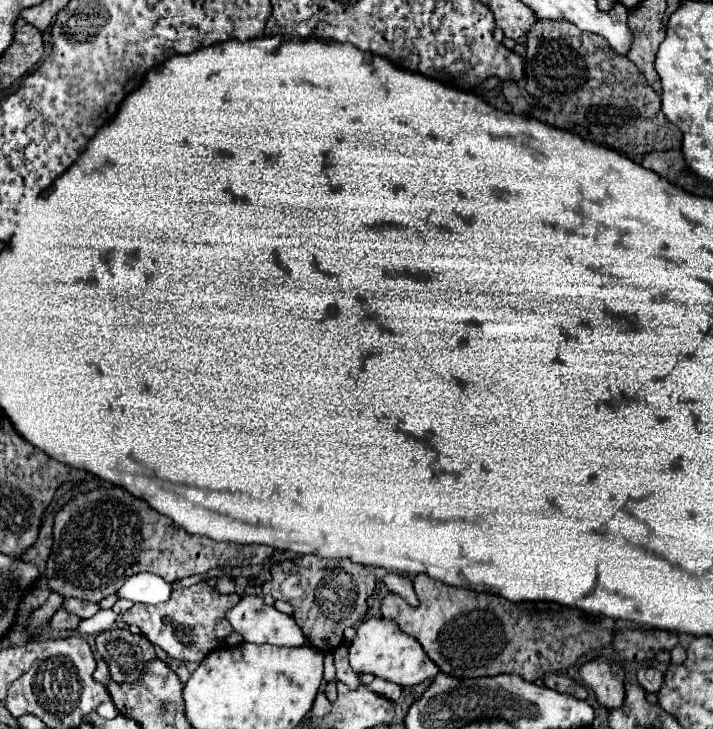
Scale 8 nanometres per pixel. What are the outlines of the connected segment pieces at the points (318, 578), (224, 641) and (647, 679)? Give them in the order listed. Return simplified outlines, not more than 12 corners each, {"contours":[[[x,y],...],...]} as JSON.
{"contours":[[[318,556],[294,560],[308,580],[290,600],[322,652],[358,626],[376,590],[372,568]],[[208,582],[122,614],[168,656],[202,662],[242,636],[226,610],[238,594]],[[652,666],[638,670],[636,680],[646,692],[658,692],[664,676]]]}

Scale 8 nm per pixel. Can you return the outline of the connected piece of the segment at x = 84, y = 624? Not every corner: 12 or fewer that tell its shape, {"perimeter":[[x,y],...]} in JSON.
{"perimeter":[[100,610],[82,620],[73,633],[80,636],[110,629],[116,621],[113,610]]}

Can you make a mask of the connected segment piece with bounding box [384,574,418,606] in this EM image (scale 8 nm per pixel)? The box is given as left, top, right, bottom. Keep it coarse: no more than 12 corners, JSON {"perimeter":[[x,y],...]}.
{"perimeter":[[386,574],[384,584],[408,604],[418,606],[412,580],[400,574]]}

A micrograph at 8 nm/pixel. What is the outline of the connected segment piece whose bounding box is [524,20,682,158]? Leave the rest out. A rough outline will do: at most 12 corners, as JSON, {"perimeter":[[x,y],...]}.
{"perimeter":[[566,20],[526,36],[556,128],[630,158],[682,148],[644,74]]}

